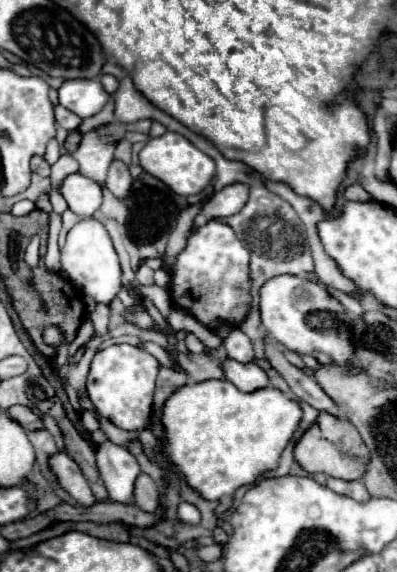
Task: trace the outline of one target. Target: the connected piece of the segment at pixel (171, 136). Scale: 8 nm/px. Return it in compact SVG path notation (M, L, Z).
M166 132L164 136L150 138L140 152L140 166L148 174L152 174L158 180L162 180L164 184L168 184L168 188L172 188L172 192L176 192L180 196L200 194L212 182L212 178L216 174L214 160L210 156L206 156L204 152L200 152L192 142L188 142L184 136L180 136L176 132Z

